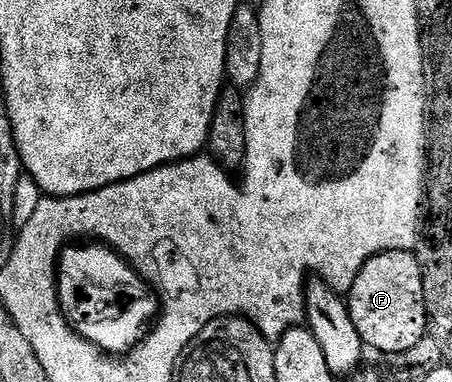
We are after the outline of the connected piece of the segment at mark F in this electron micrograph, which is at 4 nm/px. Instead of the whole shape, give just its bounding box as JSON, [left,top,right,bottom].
[347,249,427,355]

